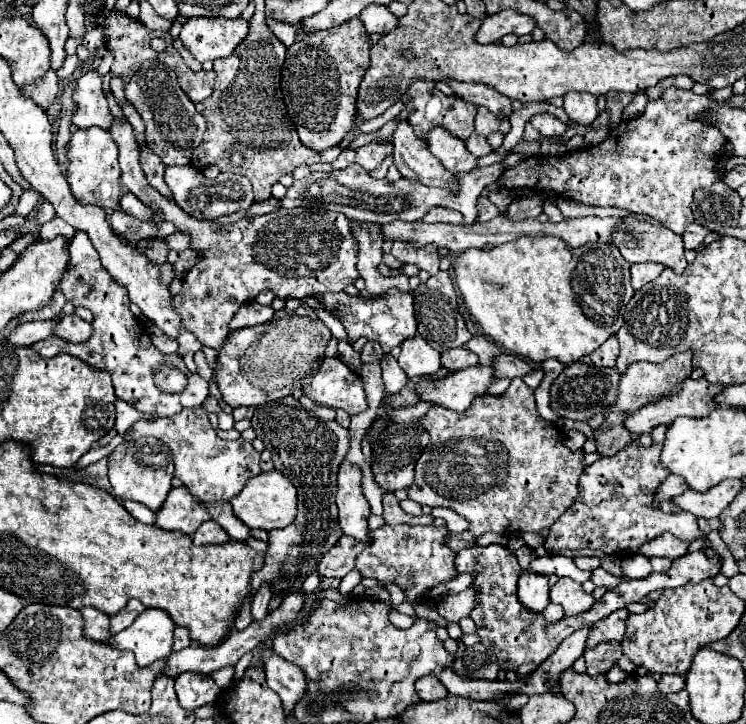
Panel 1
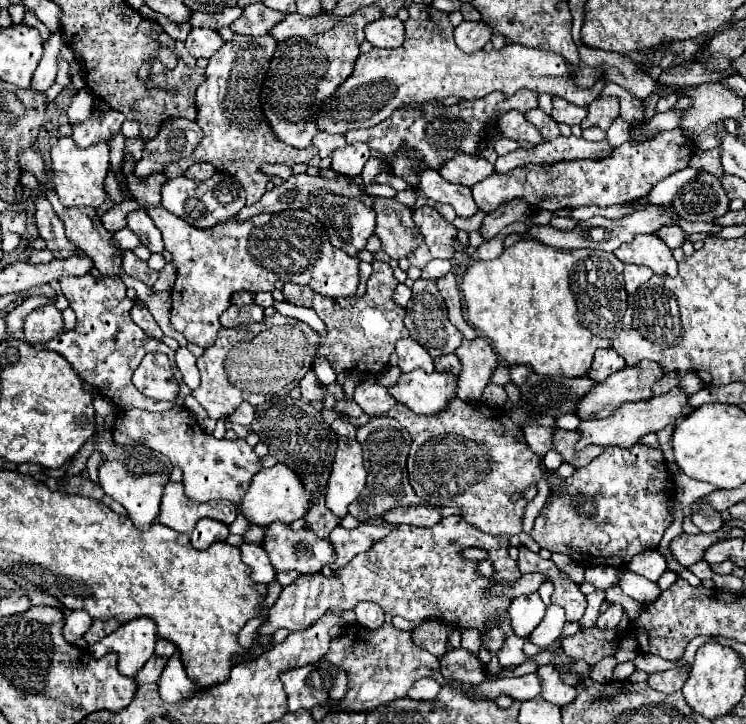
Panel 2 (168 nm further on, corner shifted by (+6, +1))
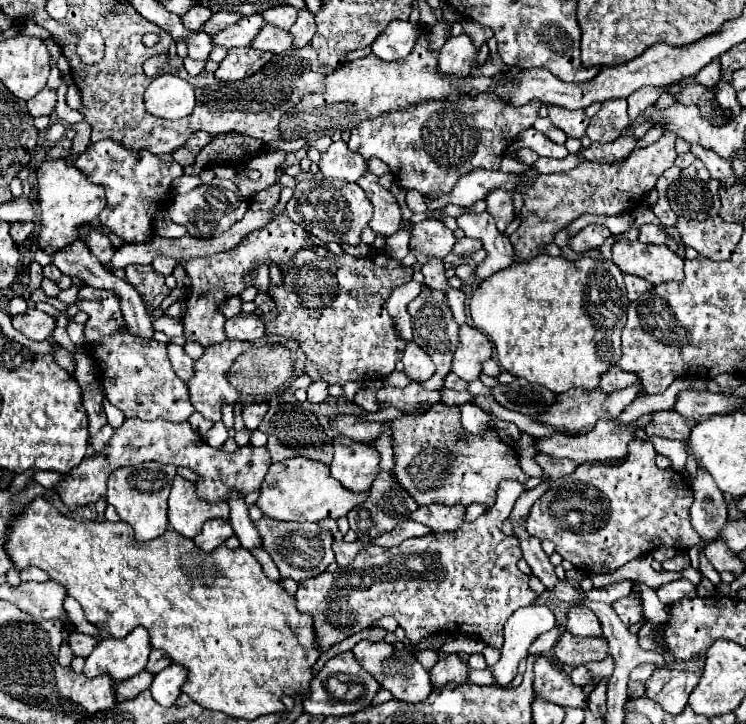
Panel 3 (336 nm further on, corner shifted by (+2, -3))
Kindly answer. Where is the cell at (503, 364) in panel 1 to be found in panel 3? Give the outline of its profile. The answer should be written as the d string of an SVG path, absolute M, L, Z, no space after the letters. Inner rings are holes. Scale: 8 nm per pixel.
M463 324L459 330L459 348L453 354L453 372L465 382L473 382L481 376L481 364L493 354L489 338L475 326Z

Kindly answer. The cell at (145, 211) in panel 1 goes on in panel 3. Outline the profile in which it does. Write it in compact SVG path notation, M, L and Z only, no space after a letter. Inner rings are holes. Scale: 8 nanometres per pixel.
M155 256L151 266L153 266L153 268L155 268L159 274L167 276L167 274L171 274L171 272L173 272L173 268L177 266L177 262L175 262L175 260L169 260L167 256Z

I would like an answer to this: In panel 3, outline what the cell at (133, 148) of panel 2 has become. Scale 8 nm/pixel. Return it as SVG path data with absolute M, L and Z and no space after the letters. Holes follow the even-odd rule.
M99 140L75 160L75 166L83 170L95 184L101 184L107 194L107 206L99 214L103 226L121 236L125 242L145 242L153 230L157 210L165 204L171 182L183 174L183 168L171 158L171 154L151 154L129 150L117 140Z

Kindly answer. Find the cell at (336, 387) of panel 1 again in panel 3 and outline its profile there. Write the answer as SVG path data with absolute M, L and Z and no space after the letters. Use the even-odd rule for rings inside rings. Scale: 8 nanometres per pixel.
M313 382L313 384L307 388L307 400L309 400L309 402L323 402L323 400L329 396L327 386L329 386L329 384L325 384L325 382Z

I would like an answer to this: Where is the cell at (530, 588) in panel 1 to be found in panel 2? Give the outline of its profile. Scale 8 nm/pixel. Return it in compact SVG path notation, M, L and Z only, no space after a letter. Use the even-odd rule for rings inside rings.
M539 594L513 598L513 602L509 606L509 620L511 620L511 628L513 628L515 636L529 638L531 632L543 620L545 610L547 610L547 606L541 602Z

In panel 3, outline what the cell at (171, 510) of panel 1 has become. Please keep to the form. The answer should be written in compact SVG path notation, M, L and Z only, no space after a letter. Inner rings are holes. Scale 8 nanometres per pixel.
M175 476L169 496L169 528L185 538L193 538L201 532L201 526L209 518L229 518L229 504L209 504L197 498L195 484Z

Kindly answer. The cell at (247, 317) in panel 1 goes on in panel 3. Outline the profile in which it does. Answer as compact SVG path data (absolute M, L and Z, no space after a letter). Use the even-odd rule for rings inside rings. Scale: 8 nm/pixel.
M241 312L241 314L237 314L225 322L225 334L231 340L253 342L265 334L265 326L257 314Z

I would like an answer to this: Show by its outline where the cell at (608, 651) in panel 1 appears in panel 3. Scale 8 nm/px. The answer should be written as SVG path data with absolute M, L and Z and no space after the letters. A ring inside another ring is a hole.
M563 632L553 648L557 660L567 668L577 668L593 660L603 660L607 656L609 644L603 636L599 638L579 638L571 632Z

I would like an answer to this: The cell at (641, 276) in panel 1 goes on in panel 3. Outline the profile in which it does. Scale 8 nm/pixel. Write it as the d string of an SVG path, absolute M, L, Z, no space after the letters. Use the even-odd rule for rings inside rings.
M625 274L625 286L627 286L627 296L629 296L631 302L637 300L645 290L653 288L653 284L645 282L645 278L641 278L641 276L633 276L633 274Z

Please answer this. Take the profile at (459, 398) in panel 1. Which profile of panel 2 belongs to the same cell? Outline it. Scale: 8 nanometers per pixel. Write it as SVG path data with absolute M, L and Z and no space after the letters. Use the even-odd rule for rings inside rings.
M413 370L409 374L401 374L397 384L387 390L397 404L407 406L415 414L437 414L455 398L455 386L457 376L453 374L425 374L421 370Z

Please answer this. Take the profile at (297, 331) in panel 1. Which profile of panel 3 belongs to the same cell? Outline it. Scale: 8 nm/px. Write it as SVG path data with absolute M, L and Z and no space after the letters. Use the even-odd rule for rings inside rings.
M227 338L221 344L207 346L205 354L195 362L195 376L187 384L193 408L207 420L219 422L221 408L225 404L245 408L249 404L261 404L283 394L291 382L303 374L301 370L305 364L305 354L301 352L297 340L281 340L283 342L249 344Z

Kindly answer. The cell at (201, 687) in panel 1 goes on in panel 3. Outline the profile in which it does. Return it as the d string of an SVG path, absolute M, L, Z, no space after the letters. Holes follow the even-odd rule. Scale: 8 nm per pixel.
M171 664L169 668L155 674L155 680L151 684L151 694L155 702L161 706L171 706L181 694L185 676L187 676L187 668L181 664Z

